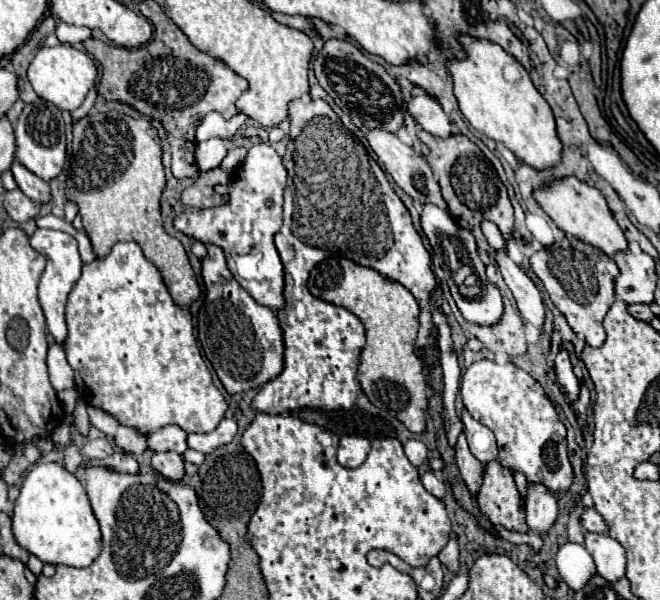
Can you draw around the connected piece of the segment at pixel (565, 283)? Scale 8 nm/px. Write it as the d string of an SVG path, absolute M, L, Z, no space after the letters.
M563 238L561 242L535 252L531 256L531 268L549 292L555 308L565 316L567 324L577 334L583 334L589 346L601 346L605 342L603 318L615 302L613 280L619 276L615 260L593 246L585 246L575 238Z

